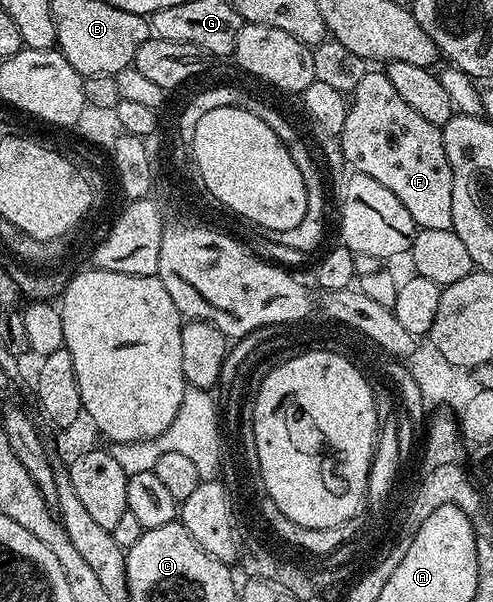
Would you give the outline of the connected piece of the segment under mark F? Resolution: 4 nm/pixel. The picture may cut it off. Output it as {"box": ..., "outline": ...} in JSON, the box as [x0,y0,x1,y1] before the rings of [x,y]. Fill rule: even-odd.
{"box":[340,70,452,230],"outline":[[[368,70],[349,97],[344,130],[340,137],[342,156],[354,172],[376,178],[388,186],[412,214],[418,228],[448,230],[452,222],[452,166],[444,154],[441,127],[416,114],[388,82],[385,71]]]}

